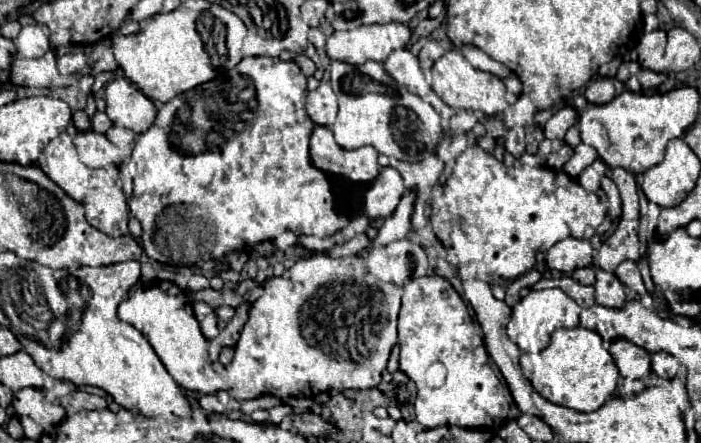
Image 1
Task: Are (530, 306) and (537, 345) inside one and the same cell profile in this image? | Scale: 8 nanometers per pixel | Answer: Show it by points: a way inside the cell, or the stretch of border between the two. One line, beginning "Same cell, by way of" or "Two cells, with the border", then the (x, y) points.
Same cell, by way of (534, 342)

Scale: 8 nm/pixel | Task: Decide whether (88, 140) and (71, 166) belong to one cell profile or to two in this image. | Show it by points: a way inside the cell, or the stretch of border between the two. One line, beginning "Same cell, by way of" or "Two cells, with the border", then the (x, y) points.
Two cells, with the border (71, 137), (77, 153), (80, 154), (80, 160), (88, 168), (103, 168), (108, 166), (108, 164), (120, 164)

